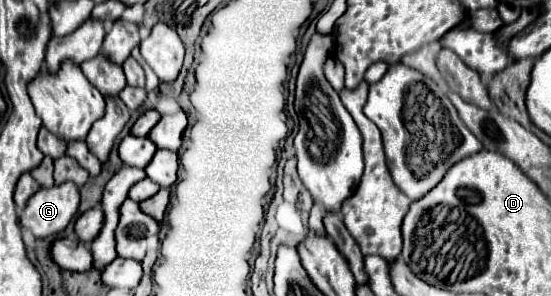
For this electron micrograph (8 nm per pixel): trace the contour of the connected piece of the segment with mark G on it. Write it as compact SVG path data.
M74 182L34 192L22 212L20 222L32 230L36 238L46 238L68 226L80 204L80 192Z

